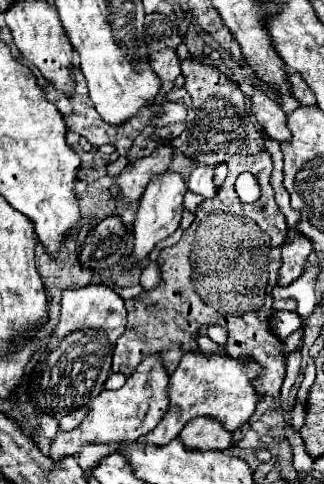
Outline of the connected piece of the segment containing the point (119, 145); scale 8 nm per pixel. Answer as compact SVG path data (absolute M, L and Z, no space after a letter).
M72 69L72 73L74 73L74 77L76 77L76 95L72 95L72 97L66 97L64 93L60 93L60 91L56 91L54 87L48 87L48 93L46 93L46 99L50 101L50 103L54 103L56 105L56 109L60 109L60 115L64 115L64 123L66 123L66 127L68 127L68 131L74 131L74 133L78 133L78 135L82 135L82 137L86 137L92 145L106 145L106 143L110 143L110 145L114 145L116 147L116 151L119 153L119 158L112 162L112 164L108 164L107 175L112 179L113 183L116 182L116 177L121 173L121 171L128 164L127 160L127 151L128 147L132 147L132 143L134 143L134 139L138 137L138 133L142 133L142 129L146 127L146 125L152 125L152 127L158 127L158 123L156 121L152 121L154 119L154 115L152 115L152 111L150 109L142 109L134 119L130 119L130 121L126 121L124 123L124 127L120 125L120 127L116 127L116 125L108 125L108 123L104 123L102 119L100 119L100 115L96 113L96 109L92 107L92 101L88 99L88 87L86 87L86 83L84 83L84 75L80 73L80 69Z

